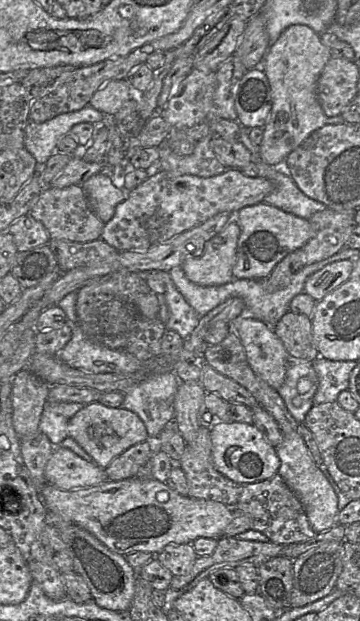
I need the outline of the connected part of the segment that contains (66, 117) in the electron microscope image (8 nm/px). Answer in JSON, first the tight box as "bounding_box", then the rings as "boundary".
{"bounding_box":[24,105,104,165],"boundary":[[[86,105],[74,112],[57,115],[42,123],[29,120],[24,131],[24,148],[34,157],[38,165],[43,165],[55,154],[55,147],[60,138],[70,129],[82,122],[95,125],[104,124],[104,114]]]}

